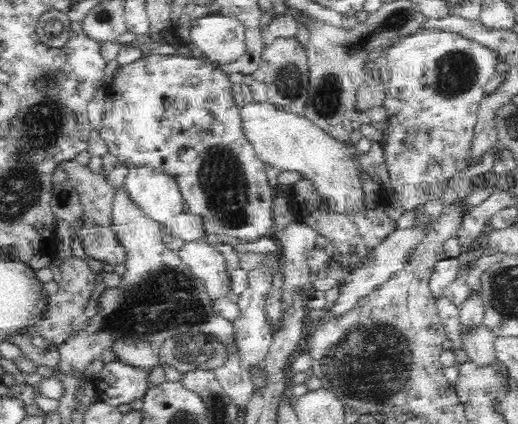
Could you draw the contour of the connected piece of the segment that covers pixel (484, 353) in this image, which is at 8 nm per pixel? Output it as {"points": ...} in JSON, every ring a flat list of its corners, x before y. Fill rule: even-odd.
{"points":[[483,326,478,327,474,333,470,333,468,339,463,341,467,361,478,369,492,366,494,362,498,361,493,347,496,339,493,333]]}

